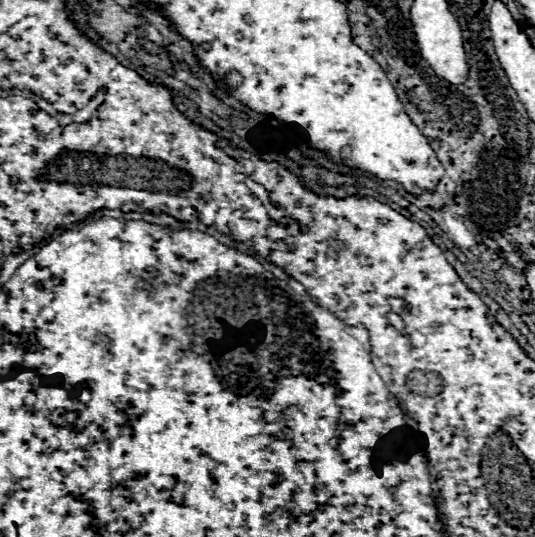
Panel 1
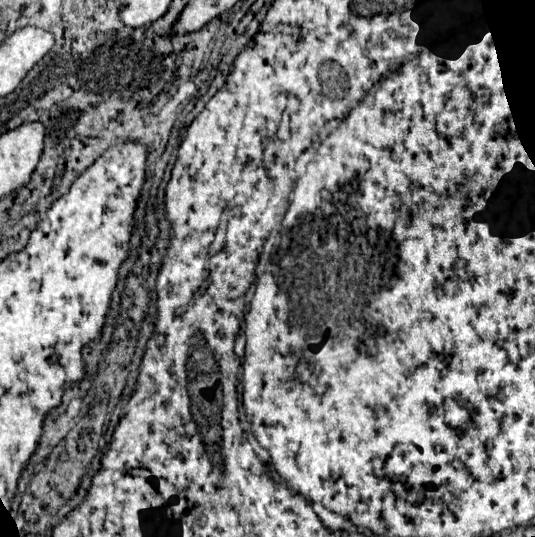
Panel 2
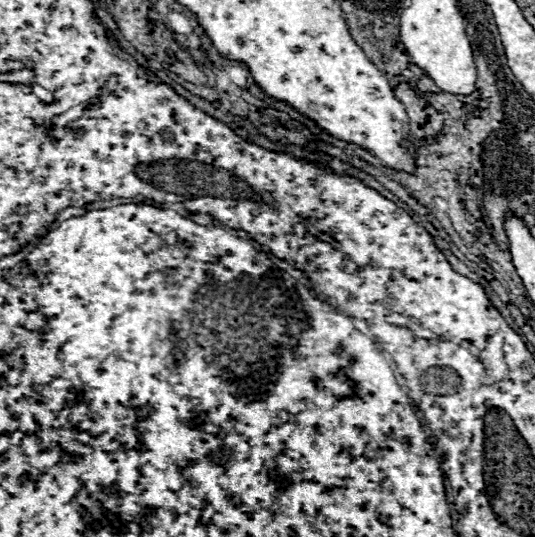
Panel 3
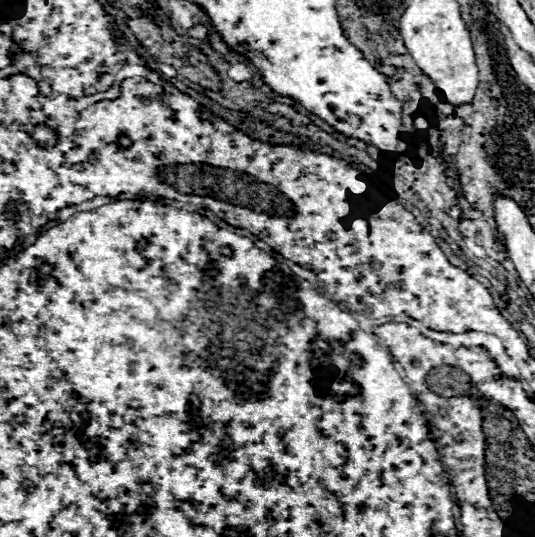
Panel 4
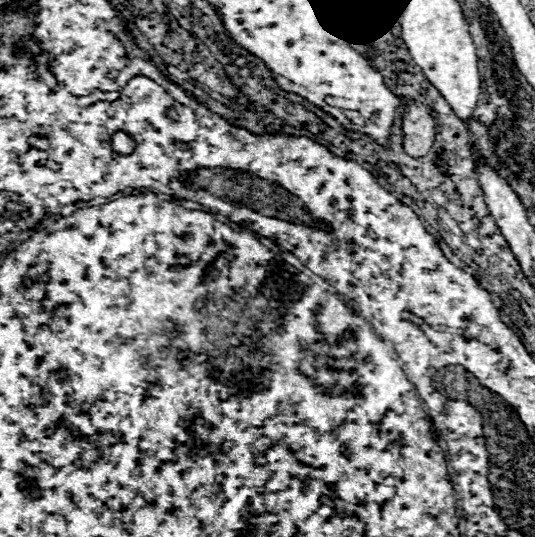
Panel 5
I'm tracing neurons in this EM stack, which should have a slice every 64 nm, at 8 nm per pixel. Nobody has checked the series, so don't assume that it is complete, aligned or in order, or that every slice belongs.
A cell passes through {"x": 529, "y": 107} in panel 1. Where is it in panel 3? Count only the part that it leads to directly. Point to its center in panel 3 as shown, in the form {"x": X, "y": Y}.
{"x": 531, "y": 63}

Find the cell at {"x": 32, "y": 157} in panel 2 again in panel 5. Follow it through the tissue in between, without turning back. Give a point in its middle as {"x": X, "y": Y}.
{"x": 433, "y": 27}

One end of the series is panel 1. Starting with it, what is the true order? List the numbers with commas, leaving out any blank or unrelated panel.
1, 2, 3, 4, 5

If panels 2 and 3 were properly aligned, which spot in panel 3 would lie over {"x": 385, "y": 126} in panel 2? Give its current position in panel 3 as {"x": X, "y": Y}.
{"x": 374, "y": 419}

